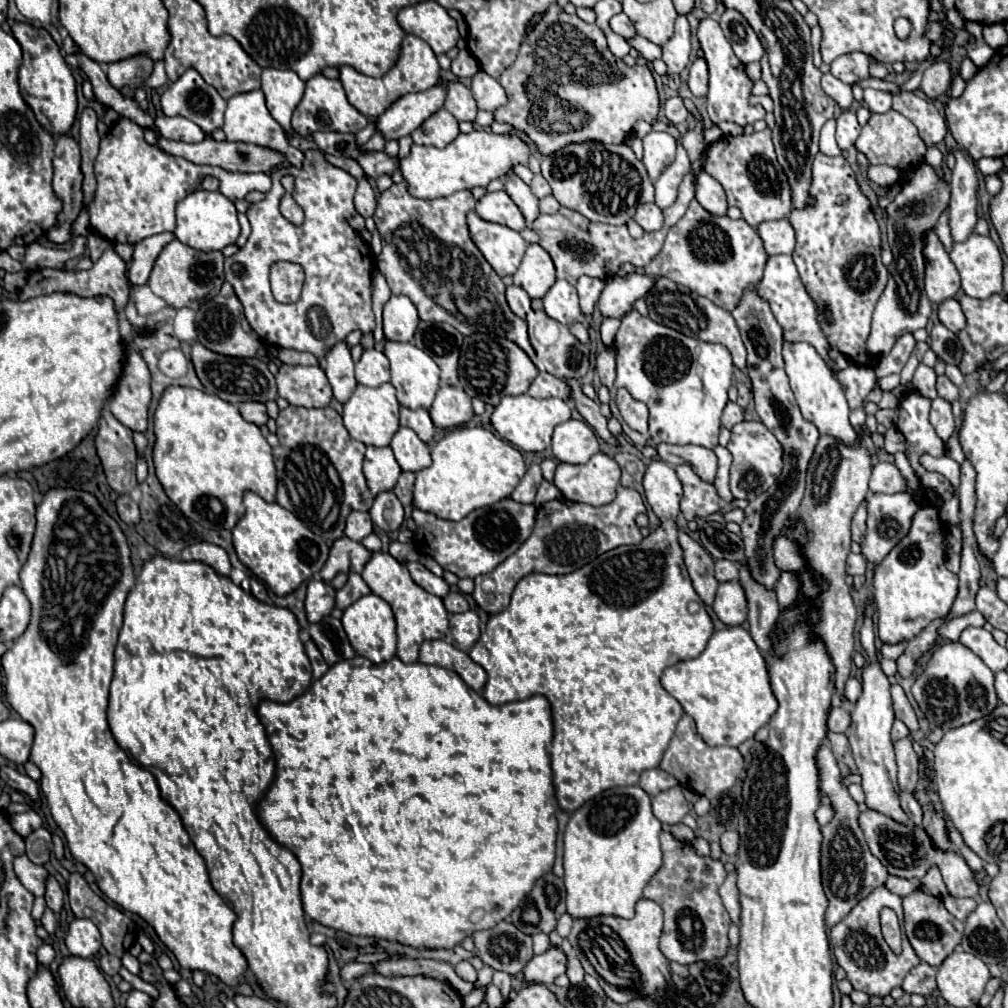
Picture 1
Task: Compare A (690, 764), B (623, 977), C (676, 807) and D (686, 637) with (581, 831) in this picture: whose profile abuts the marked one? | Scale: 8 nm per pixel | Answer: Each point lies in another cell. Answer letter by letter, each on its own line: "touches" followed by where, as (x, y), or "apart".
A: apart
B: touches (611, 915)
C: touches (653, 812)
D: touches (600, 793)

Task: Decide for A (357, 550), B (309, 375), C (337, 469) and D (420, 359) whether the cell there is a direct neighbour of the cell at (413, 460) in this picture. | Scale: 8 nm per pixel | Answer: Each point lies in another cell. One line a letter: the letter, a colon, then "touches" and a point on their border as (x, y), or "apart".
A: apart
B: apart
C: apart
D: apart

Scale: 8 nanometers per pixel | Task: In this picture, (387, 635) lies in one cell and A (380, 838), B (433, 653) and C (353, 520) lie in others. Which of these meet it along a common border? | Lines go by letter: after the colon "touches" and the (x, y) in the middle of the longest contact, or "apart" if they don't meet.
A: touches (372, 661)
B: apart
C: apart

